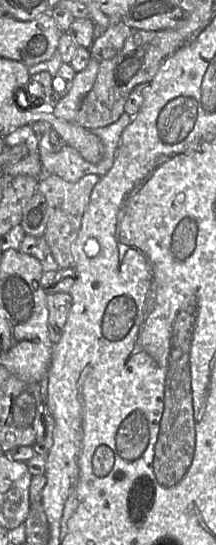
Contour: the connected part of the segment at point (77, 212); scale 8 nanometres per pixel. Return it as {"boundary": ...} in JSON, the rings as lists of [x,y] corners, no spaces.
{"boundary":[[[45,174],[39,178],[37,191],[46,199],[48,221],[44,238],[60,269],[73,268],[73,245],[78,237],[82,218],[90,202],[91,193],[101,177],[88,174],[75,183],[65,181],[56,174]]]}

